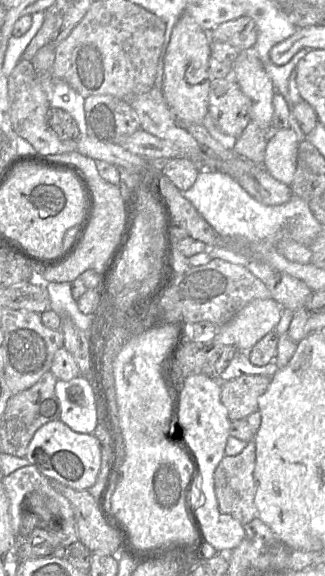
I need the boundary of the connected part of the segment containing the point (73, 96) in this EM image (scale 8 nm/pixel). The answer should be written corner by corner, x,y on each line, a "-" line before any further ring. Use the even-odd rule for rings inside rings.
56,82
49,95
50,107
67,111
76,121
81,137
87,137
83,97
65,82

